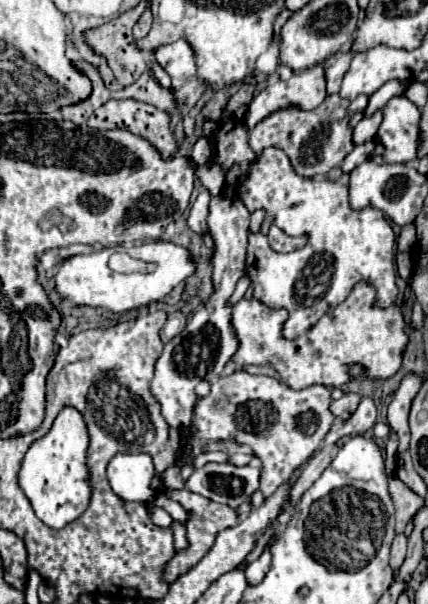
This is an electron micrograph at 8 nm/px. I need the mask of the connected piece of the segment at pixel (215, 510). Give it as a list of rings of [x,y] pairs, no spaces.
[[[168,489],[166,495],[174,501],[178,501],[184,509],[190,511],[190,521],[186,521],[186,535],[188,535],[188,549],[182,551],[182,553],[176,553],[174,555],[174,561],[170,561],[170,569],[166,569],[166,581],[172,583],[178,575],[186,573],[190,567],[194,567],[214,545],[214,537],[218,531],[226,529],[226,527],[234,527],[238,523],[238,513],[228,507],[228,505],[220,505],[220,503],[214,503],[202,495],[196,495],[196,493],[190,493],[186,489],[180,489],[180,491],[172,491]]]

